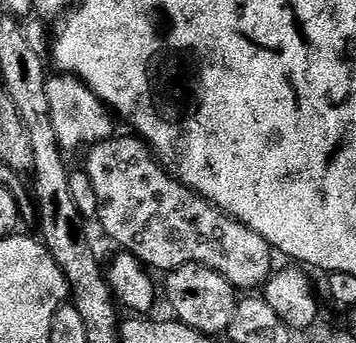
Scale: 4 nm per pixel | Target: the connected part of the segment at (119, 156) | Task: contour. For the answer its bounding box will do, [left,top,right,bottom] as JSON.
[84,138,272,293]

